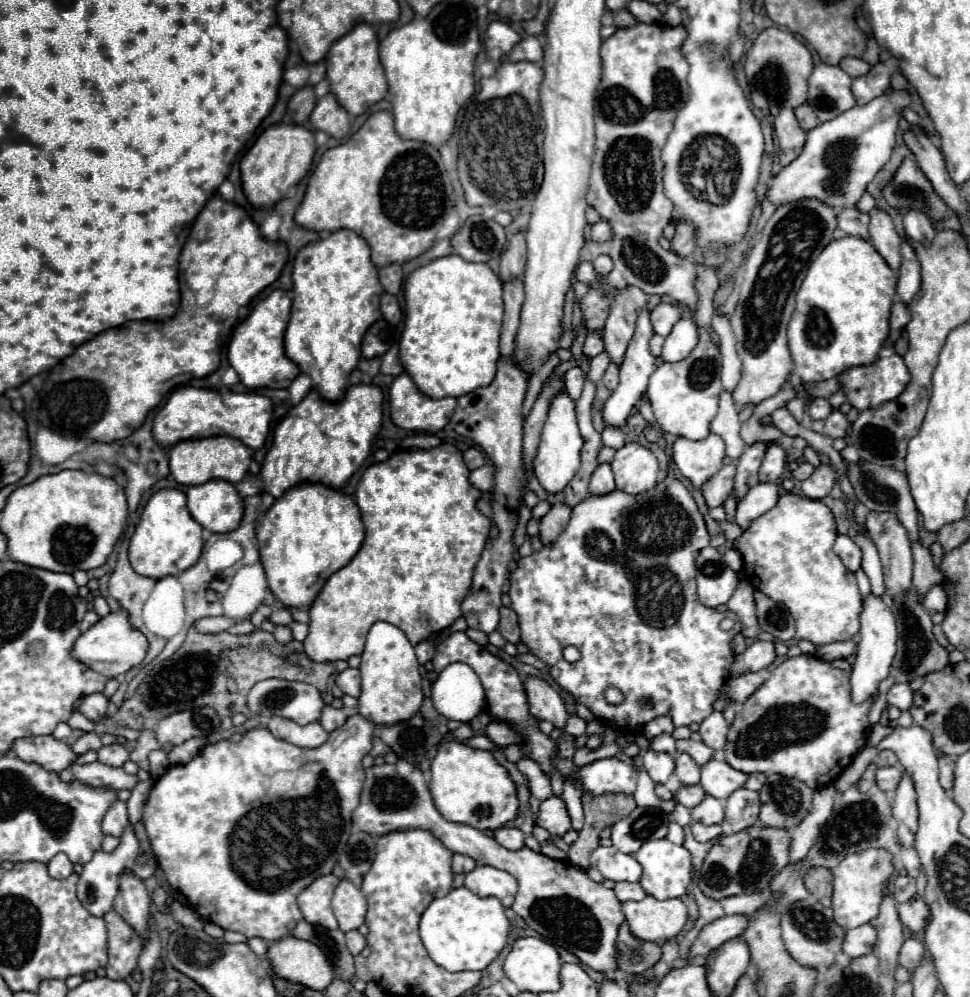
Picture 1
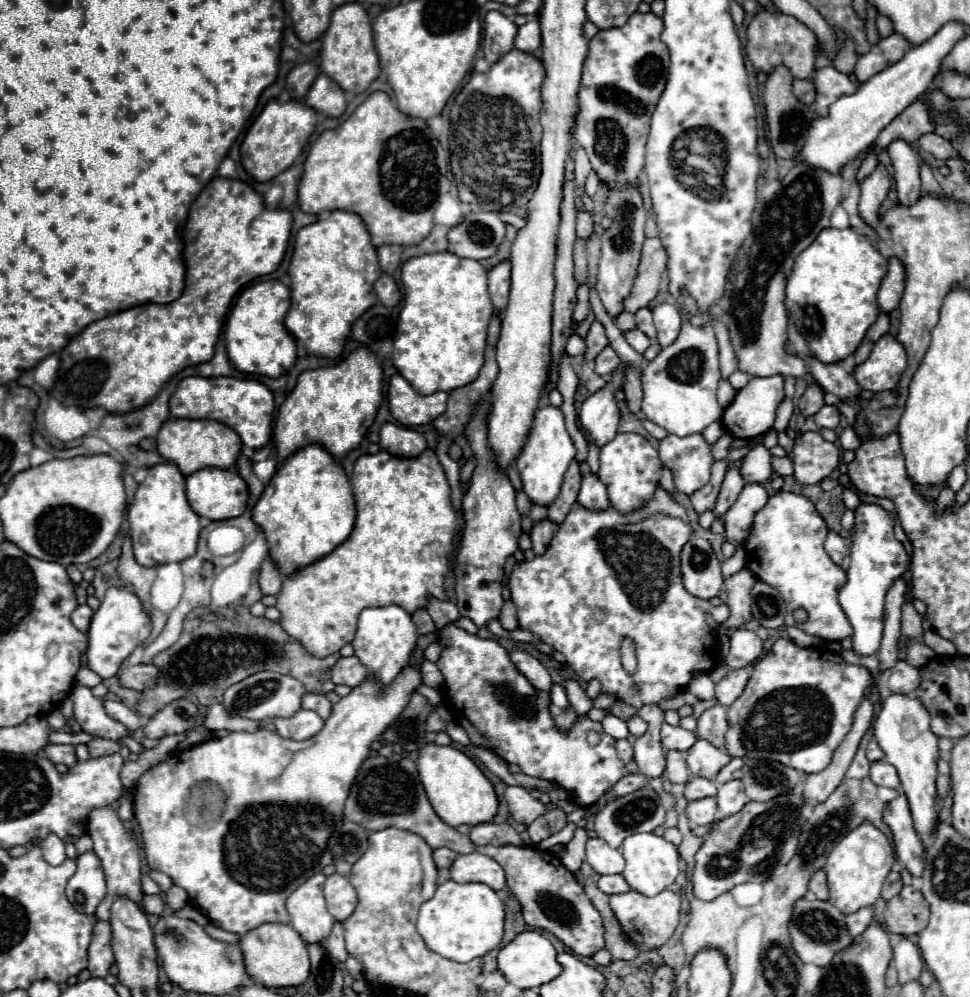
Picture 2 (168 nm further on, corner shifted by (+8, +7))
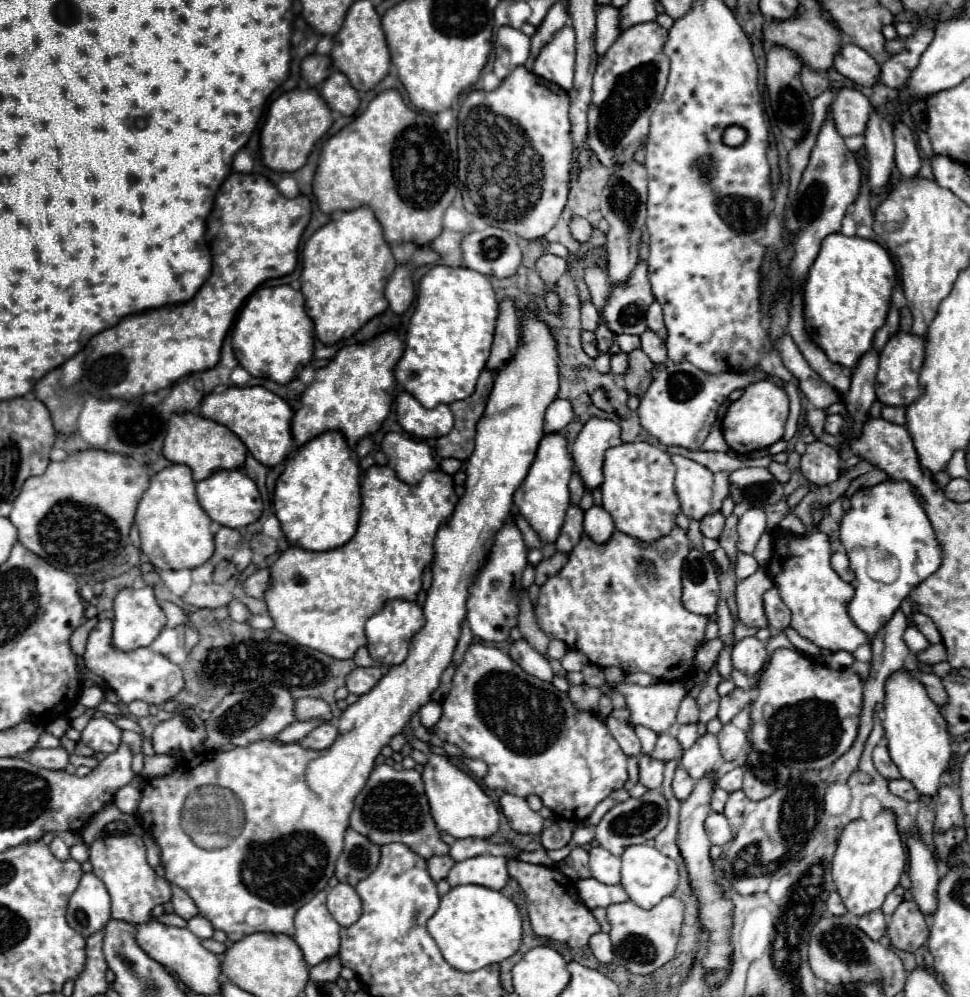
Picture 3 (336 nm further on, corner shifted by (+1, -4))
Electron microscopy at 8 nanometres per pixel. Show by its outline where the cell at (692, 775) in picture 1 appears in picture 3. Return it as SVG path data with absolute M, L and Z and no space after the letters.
M677 767L675 777L673 777L673 795L677 799L685 799L693 791L693 785L695 781L687 775L687 771L683 771L683 767Z

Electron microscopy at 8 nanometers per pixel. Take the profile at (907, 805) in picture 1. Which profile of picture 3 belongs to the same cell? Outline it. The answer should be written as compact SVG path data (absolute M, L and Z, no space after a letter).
M909 835L907 839L909 847L909 877L911 877L911 893L917 907L923 911L923 915L933 915L937 907L937 865L933 853L927 849L927 845Z

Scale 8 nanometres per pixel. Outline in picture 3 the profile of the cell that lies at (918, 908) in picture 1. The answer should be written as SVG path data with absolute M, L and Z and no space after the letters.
M903 901L893 913L887 935L891 945L901 951L917 951L929 937L927 919L915 905L915 901Z

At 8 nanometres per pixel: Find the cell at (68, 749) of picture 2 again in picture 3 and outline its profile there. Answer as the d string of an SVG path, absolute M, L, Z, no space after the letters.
M33 747L25 755L25 761L29 761L31 765L37 765L37 767L59 771L59 769L65 769L65 765L69 763L69 753L63 747L55 747L55 749Z

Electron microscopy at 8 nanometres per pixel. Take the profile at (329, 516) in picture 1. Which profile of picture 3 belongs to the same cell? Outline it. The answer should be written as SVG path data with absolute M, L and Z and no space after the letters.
M325 431L311 441L303 443L293 459L289 459L285 471L277 479L273 493L273 507L277 519L281 521L283 533L291 545L309 549L309 551L329 551L345 545L357 531L359 509L361 509L361 493L359 493L359 465L351 455L353 447L347 443L341 431Z

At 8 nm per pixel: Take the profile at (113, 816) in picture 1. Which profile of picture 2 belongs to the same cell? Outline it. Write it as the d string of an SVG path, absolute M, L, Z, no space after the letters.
M104 806L104 808L94 808L90 812L88 818L88 834L94 840L94 852L98 854L98 858L102 860L102 868L106 874L106 886L108 886L108 896L106 896L106 906L98 906L96 916L102 920L108 920L110 914L110 904L114 898L118 896L128 896L130 900L138 902L142 900L142 890L140 890L140 846L136 840L132 840L122 822L116 816L116 810L112 806Z

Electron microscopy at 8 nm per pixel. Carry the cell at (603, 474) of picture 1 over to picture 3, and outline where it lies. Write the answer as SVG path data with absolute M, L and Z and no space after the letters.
M591 507L585 511L585 533L593 543L607 543L611 535L615 533L615 525L611 515L603 507Z

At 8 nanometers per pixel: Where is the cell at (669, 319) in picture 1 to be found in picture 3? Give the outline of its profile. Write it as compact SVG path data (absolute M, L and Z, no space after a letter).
M645 331L641 335L641 347L647 353L647 357L655 363L655 365L667 365L667 351L665 351L665 341L659 339L653 331Z

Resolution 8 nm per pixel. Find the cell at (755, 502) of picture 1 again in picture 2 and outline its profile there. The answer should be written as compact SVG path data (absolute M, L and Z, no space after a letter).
M746 484L740 492L738 500L724 514L726 524L726 540L728 542L744 542L752 524L754 514L768 502L768 492L762 484Z

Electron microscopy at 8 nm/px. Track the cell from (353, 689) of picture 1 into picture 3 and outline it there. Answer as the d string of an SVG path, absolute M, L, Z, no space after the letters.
M359 667L347 677L345 687L349 689L349 693L365 695L367 691L371 691L375 687L375 683L383 677L383 673L385 671L381 667Z

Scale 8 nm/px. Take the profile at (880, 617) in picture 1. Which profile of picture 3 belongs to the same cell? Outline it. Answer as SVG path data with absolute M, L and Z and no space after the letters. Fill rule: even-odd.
M887 479L875 487L863 487L855 491L849 499L849 509L841 517L839 541L845 547L857 583L855 597L849 603L849 617L859 629L869 635L869 639L873 639L875 633L891 619L891 615L899 609L901 601L909 595L909 591L923 579L927 579L931 573L935 573L943 561L943 549L925 513L923 499L917 489L907 481ZM869 547L887 551L889 555L897 557L899 569L893 577L881 581L869 575L869 571L865 569L865 549Z

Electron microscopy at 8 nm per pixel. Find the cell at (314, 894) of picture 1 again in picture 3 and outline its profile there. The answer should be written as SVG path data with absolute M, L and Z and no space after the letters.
M325 891L317 893L295 913L295 943L303 951L303 959L309 967L335 957L339 951L341 925L327 911L325 897Z

